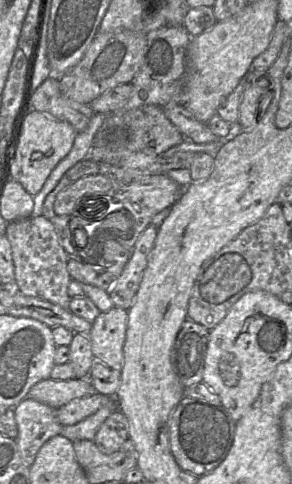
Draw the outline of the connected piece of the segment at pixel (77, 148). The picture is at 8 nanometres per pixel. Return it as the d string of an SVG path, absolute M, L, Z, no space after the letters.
M95 113L86 129L77 133L70 152L57 164L41 190L34 196L34 207L31 217L42 215L42 206L47 195L56 187L66 171L87 157L91 150L94 136L104 123L105 116L105 114Z

